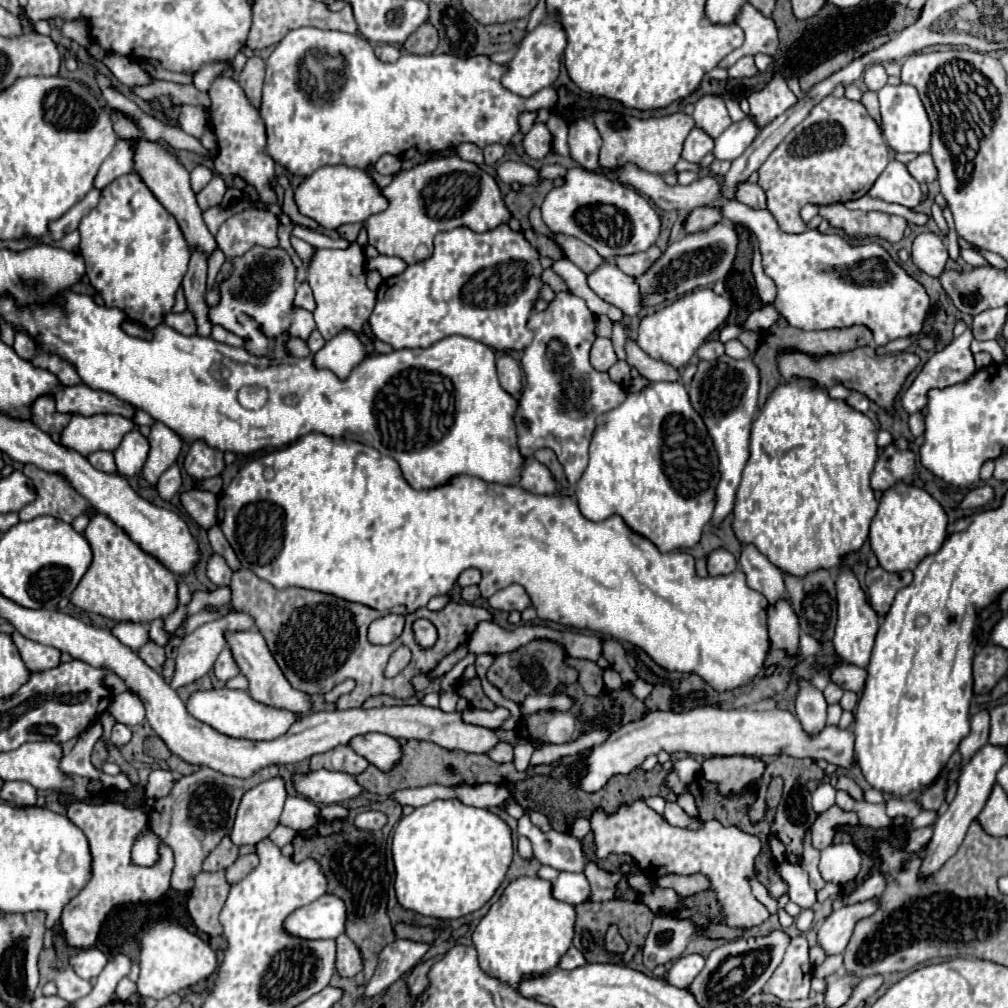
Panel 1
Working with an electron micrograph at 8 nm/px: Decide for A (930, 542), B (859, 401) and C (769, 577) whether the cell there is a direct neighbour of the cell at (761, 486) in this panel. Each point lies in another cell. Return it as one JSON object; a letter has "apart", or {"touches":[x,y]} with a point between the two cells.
{"A":{"touches":[871,519]},"B":{"touches":[853,408]},"C":{"touches":[765,556]}}

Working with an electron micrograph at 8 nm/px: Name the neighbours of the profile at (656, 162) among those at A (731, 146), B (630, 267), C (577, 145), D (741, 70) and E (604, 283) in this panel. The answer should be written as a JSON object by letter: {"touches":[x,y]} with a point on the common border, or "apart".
{"A":"apart","B":"apart","C":{"touches":[601,143]},"D":"apart","E":"apart"}

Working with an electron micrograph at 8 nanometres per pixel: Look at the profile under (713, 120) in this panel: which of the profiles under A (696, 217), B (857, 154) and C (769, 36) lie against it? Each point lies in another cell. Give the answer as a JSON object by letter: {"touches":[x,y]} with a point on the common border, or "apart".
{"A":"apart","B":"apart","C":"apart"}

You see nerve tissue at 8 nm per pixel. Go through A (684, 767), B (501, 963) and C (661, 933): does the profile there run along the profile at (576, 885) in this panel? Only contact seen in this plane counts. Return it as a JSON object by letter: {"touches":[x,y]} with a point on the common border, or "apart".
{"A":"apart","B":{"touches":[557,899]},"C":"apart"}

